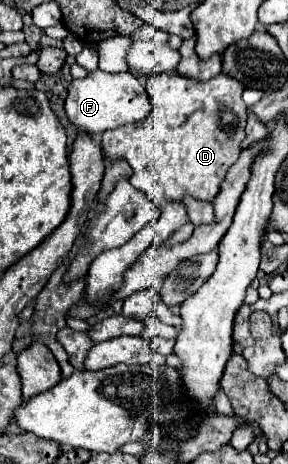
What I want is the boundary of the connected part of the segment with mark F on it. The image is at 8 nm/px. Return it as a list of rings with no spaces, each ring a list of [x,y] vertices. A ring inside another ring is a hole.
[[[96,69],[89,72],[86,78],[70,82],[64,110],[78,132],[86,132],[98,138],[102,132],[120,128],[122,124],[142,122],[150,114],[150,100],[146,86],[134,74],[130,72],[112,74]]]

